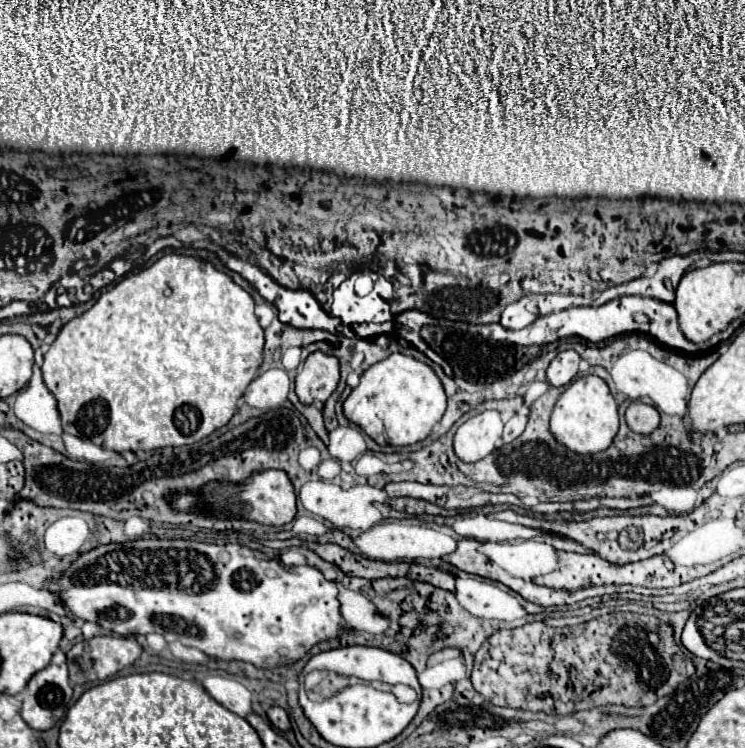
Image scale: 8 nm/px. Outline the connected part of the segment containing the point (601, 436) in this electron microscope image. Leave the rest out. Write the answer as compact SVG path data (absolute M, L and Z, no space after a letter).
M596 375L574 379L554 405L550 431L558 443L566 445L574 453L586 455L608 449L618 433L618 403L612 397L606 381Z

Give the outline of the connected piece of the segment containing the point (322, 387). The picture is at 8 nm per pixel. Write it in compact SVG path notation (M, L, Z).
M314 351L296 375L296 395L302 403L324 403L340 381L340 367L334 355Z

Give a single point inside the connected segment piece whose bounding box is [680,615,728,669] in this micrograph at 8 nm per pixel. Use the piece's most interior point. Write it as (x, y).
(692, 638)

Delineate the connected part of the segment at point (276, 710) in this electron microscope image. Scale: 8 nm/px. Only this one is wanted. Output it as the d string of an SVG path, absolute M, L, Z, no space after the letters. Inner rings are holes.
M270 707L270 709L266 711L266 715L268 715L270 723L272 723L276 729L280 729L280 731L290 729L290 719L288 719L288 713L286 713L282 707Z

